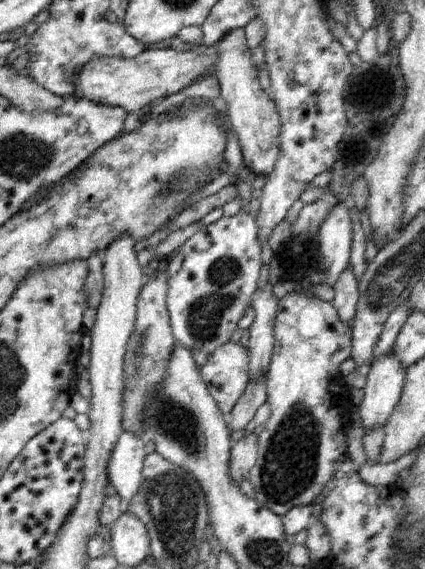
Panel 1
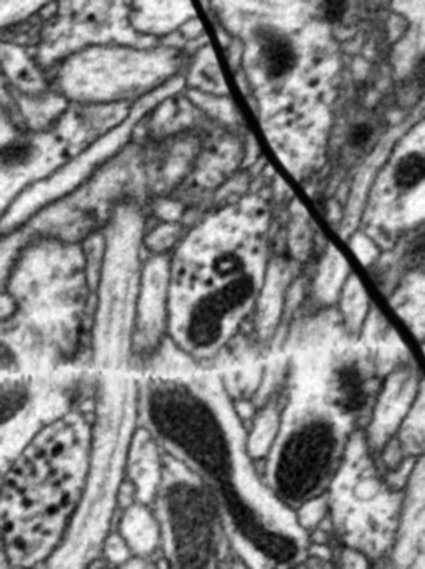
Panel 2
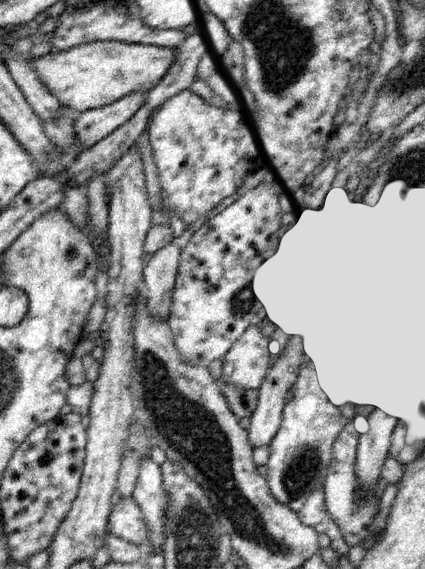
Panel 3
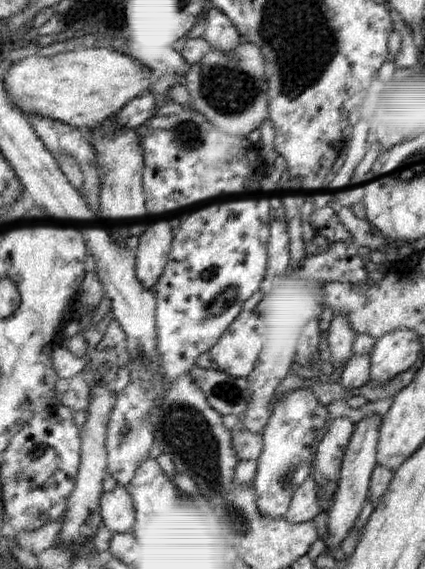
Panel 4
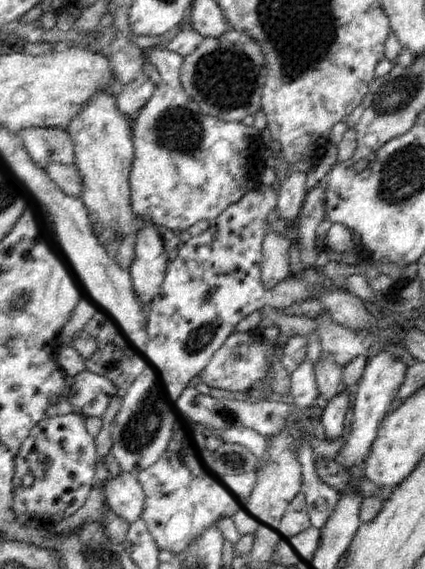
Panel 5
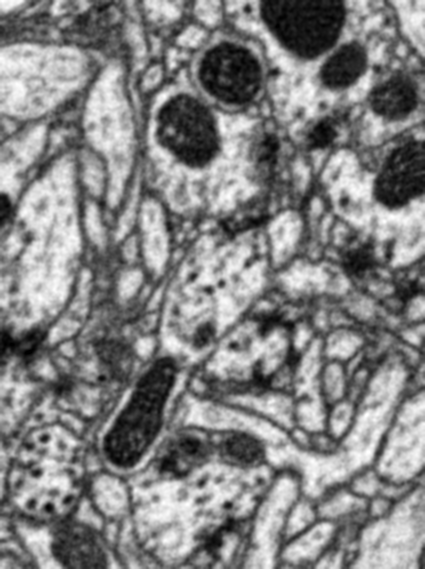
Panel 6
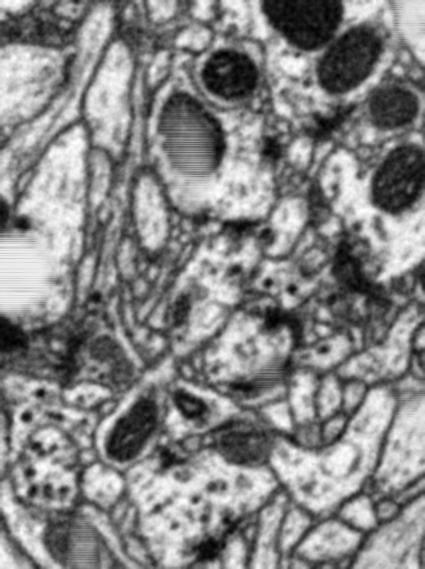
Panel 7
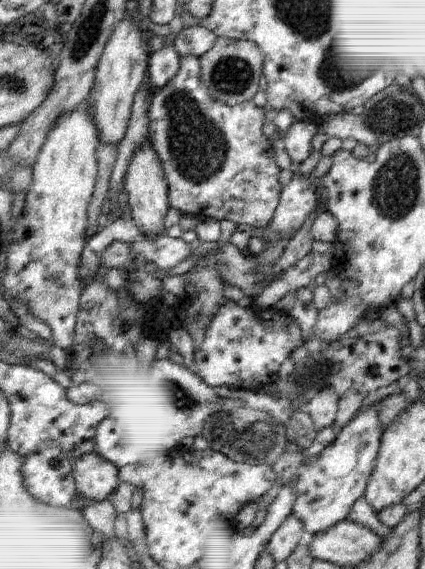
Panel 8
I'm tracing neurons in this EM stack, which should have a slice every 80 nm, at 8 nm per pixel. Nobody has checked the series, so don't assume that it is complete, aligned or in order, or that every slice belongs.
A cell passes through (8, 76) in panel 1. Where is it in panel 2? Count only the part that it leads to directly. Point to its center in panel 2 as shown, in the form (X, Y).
(40, 113)

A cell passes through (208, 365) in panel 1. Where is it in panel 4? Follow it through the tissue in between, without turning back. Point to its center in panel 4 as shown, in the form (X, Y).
(238, 353)

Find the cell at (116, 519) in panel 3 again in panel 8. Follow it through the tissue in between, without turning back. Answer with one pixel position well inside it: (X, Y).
(96, 479)

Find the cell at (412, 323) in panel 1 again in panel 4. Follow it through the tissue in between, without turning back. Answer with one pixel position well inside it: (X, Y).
(395, 353)

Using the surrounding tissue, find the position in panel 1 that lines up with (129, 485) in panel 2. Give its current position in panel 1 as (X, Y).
(119, 488)

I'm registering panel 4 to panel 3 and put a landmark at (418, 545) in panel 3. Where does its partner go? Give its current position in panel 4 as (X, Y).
(408, 545)

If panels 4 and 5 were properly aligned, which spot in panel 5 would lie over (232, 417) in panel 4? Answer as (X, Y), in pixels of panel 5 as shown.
(224, 435)

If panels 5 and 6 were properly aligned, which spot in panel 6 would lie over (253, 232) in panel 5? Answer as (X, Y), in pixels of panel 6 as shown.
(262, 224)

